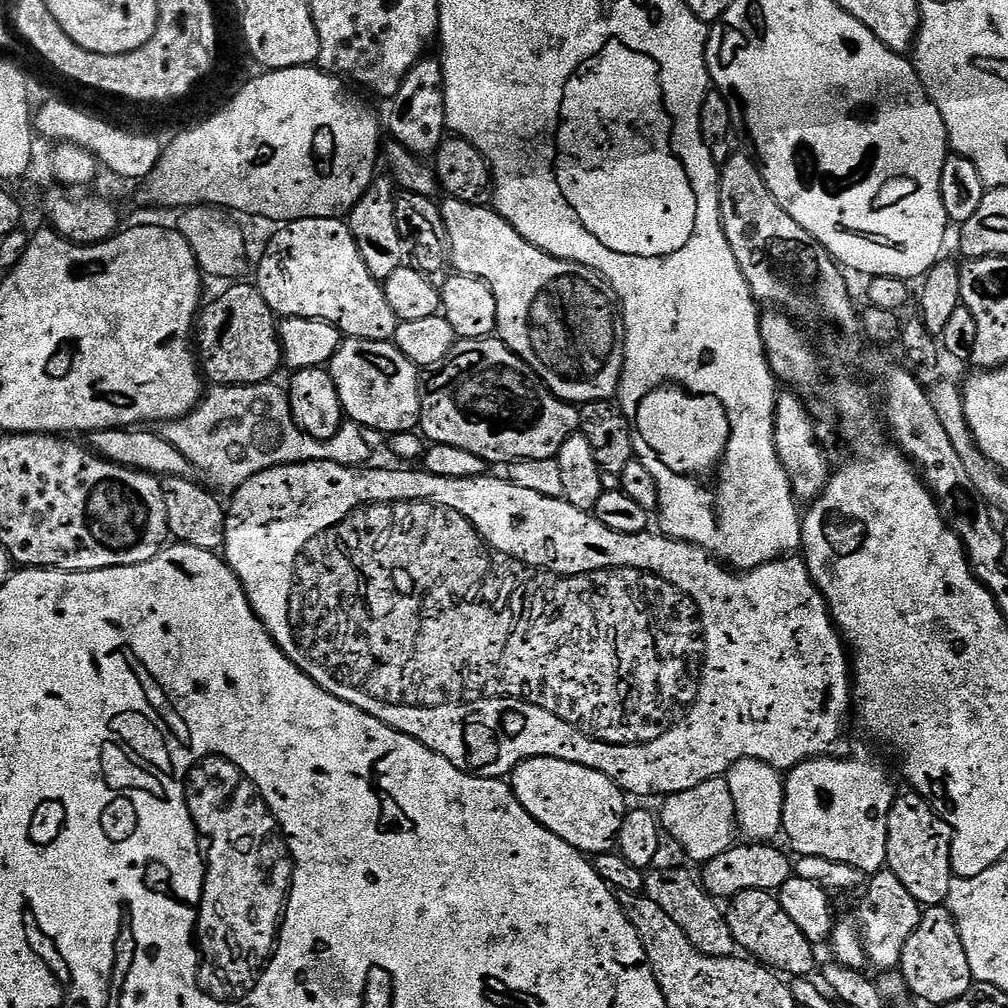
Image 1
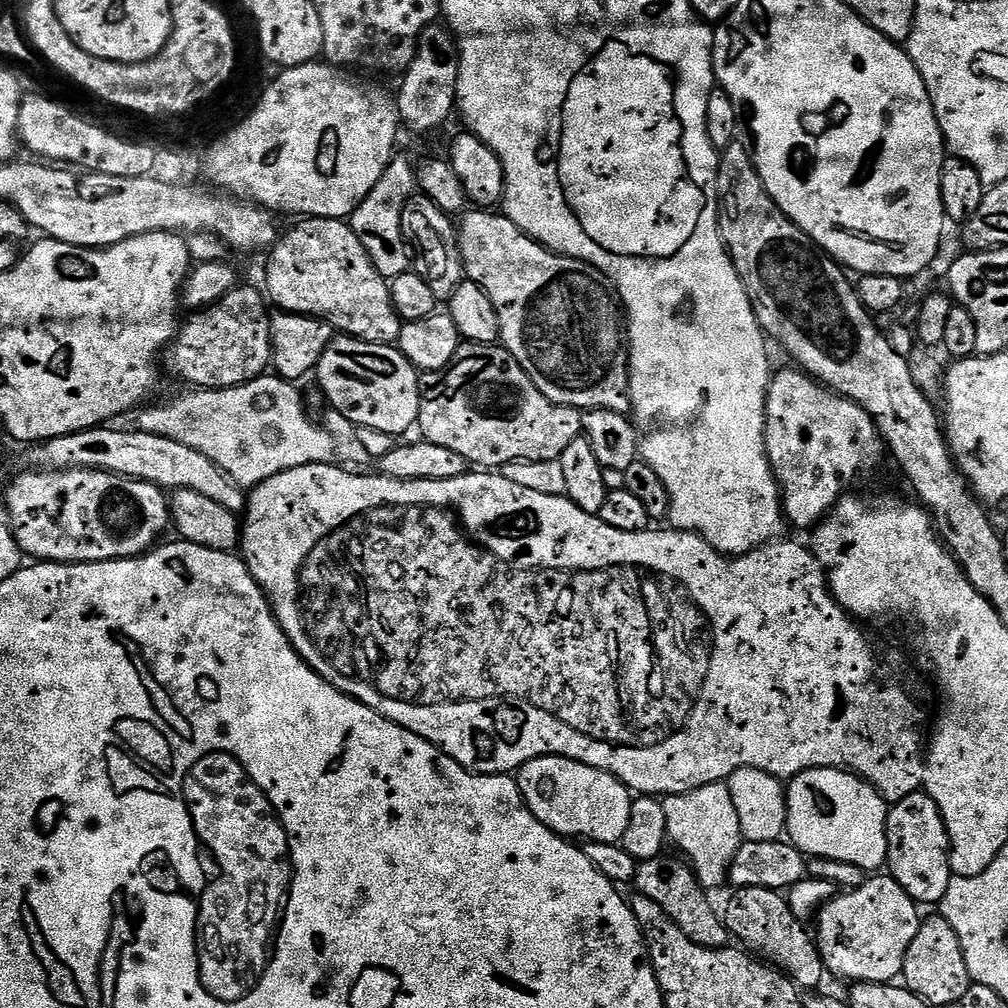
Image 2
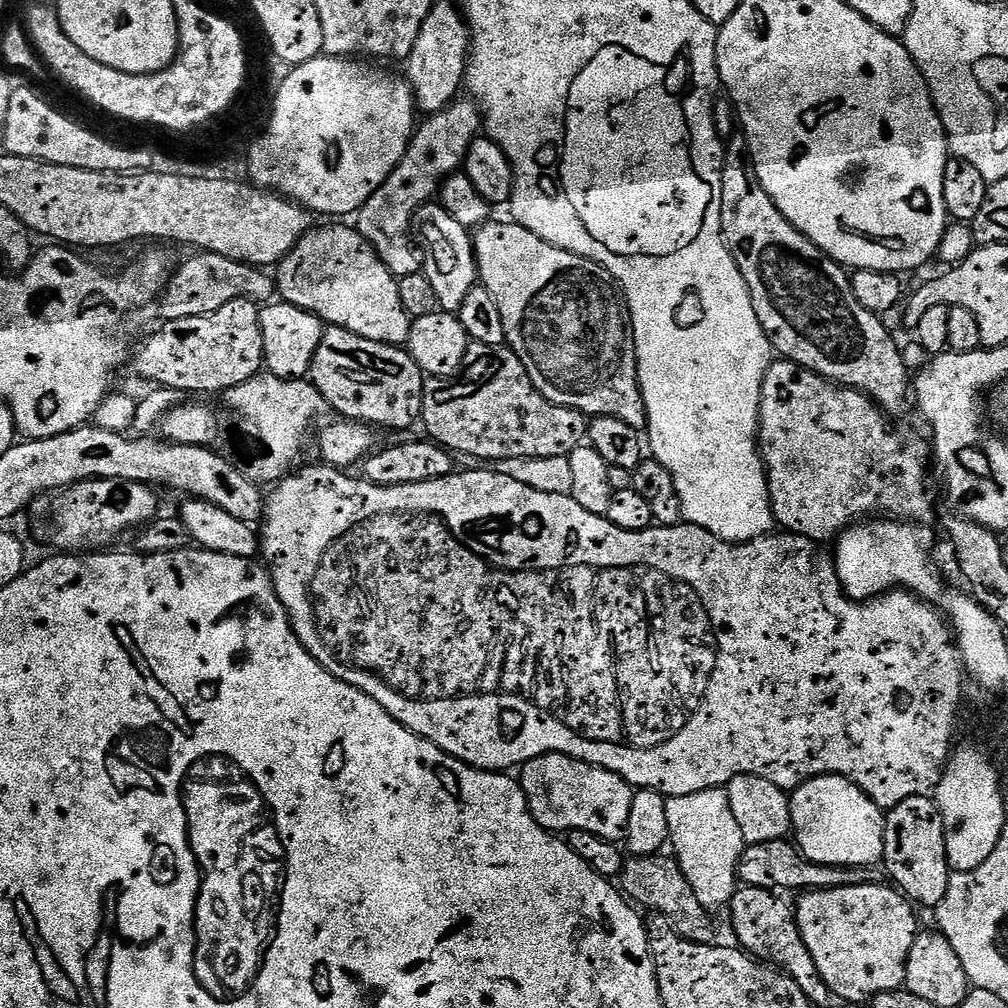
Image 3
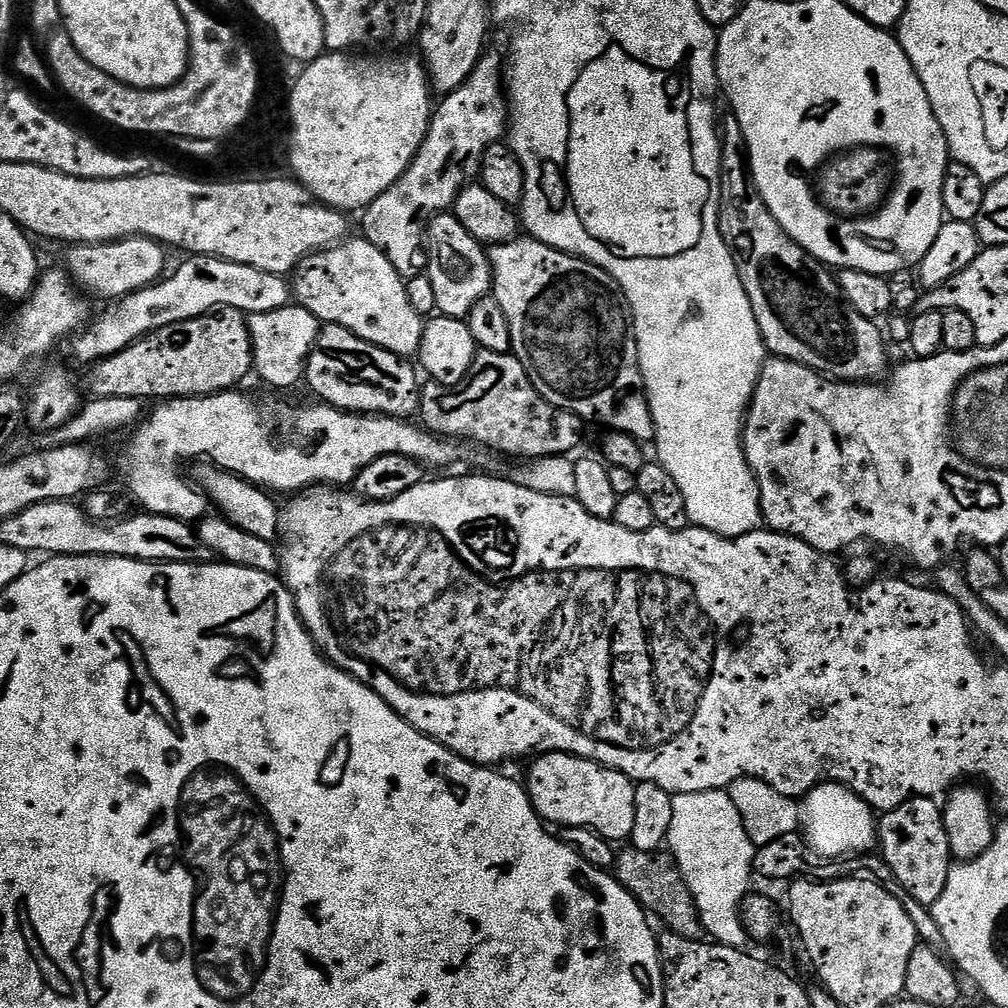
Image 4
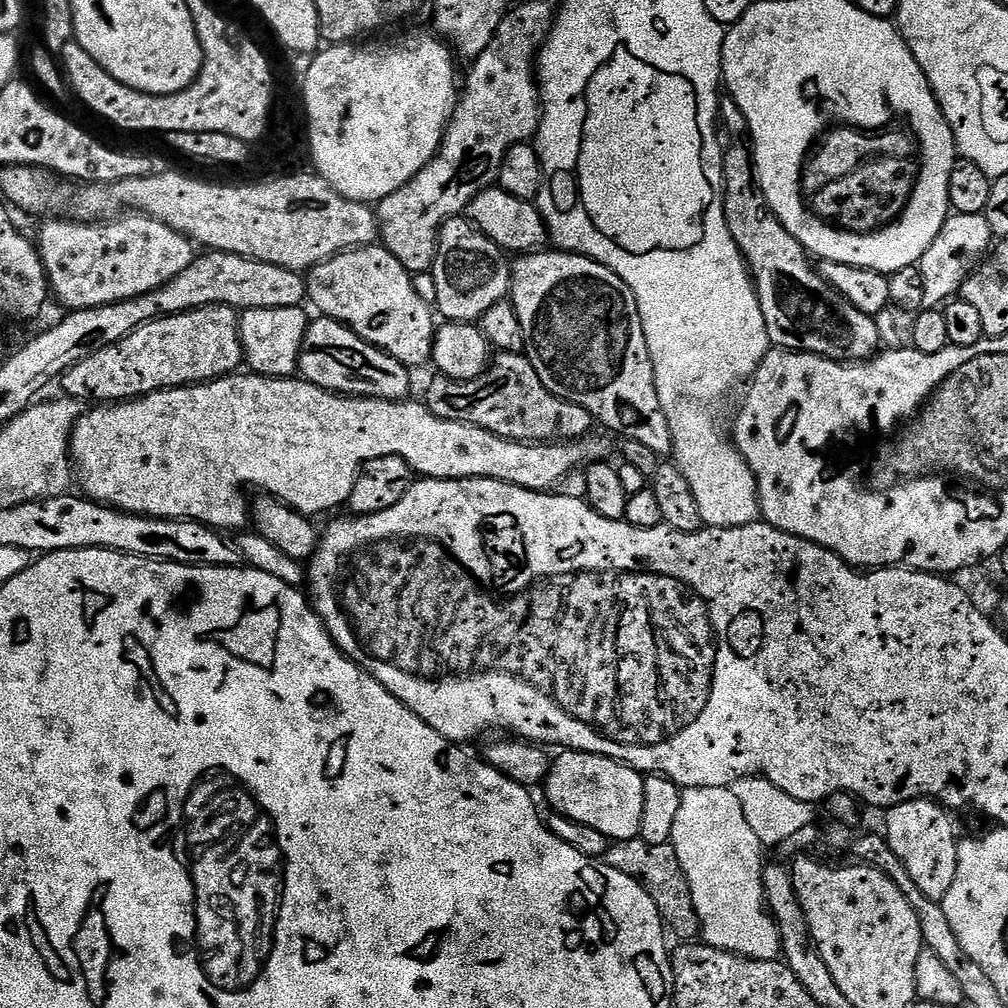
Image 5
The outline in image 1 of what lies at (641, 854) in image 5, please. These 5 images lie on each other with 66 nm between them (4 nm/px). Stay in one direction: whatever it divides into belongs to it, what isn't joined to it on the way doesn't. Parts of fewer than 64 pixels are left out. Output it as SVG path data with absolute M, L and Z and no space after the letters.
M687 867L674 870L652 868L644 877L643 895L654 902L654 906L666 910L666 914L678 922L682 934L686 934L688 941L702 954L714 958L737 955L738 947L727 926L725 909L708 894L701 881L695 875L692 877L688 871Z

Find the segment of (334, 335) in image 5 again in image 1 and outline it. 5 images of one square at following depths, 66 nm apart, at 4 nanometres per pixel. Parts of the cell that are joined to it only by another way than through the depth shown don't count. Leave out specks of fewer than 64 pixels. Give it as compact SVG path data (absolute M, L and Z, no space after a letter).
M345 339L334 354L332 363L327 365L334 386L338 390L340 411L345 417L364 430L373 428L376 432L411 432L420 423L420 389L422 376L416 365L396 349L395 343L387 340L353 340Z

